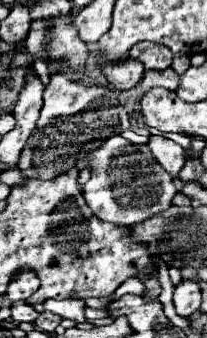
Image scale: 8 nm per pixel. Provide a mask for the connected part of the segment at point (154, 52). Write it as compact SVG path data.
M134 44L130 58L140 60L146 70L166 70L172 64L172 52L162 44Z

